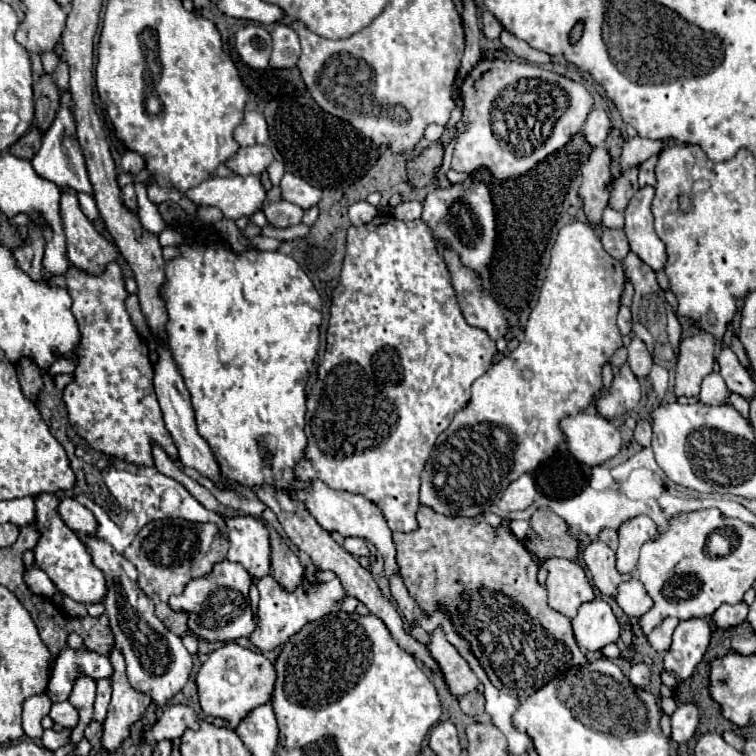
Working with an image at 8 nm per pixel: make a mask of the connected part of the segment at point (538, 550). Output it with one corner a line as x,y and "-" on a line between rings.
538,508
530,520
540,540
526,542
526,548
542,562
558,554
578,554
578,540
566,528
566,522
548,508

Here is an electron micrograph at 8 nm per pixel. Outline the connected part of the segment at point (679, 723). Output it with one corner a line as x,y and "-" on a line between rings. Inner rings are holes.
682,704
676,708
676,712
670,716
670,724
672,724
672,740
674,742
684,742
688,740
696,726
700,722
700,712
694,704

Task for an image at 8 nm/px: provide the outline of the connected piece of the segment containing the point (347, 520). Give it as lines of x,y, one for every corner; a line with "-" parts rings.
316,480
312,484
310,490
306,492
294,492
296,498
300,502
306,504
308,512
316,518
316,522
328,530
328,532
340,532
342,536
358,536
358,538
364,538
368,542
372,542
378,552
384,556
384,572
386,572
386,578
390,582
390,590
392,590
392,598
396,600
396,608
402,612
404,620
408,626
412,626
416,622
416,604
414,600
408,596
400,576
398,576
398,566
396,566
396,544
392,540
392,530
388,528
386,524
386,518
382,514
382,510
370,502
366,496
362,494
352,494
352,492
338,492
338,490
332,490
328,488
324,482

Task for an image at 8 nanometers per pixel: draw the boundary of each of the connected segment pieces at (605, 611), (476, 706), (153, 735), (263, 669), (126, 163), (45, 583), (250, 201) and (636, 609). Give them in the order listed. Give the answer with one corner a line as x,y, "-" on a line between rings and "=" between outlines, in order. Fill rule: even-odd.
592,600
582,604
578,608
578,616
572,620
572,626
574,626
574,636
582,650
592,650
592,652
602,650
606,644
612,644
620,638
620,624
612,614
612,608
604,600
=
470,692
470,694
462,696
458,702
460,702
460,708
464,710
464,714
468,714
468,716
478,716
484,712
484,698
478,692
=
174,704
168,706
158,720
142,732
142,740
146,744
158,744
160,740
174,740
180,738
186,728
198,728
198,716
192,708
=
228,642
218,650
214,650
196,674
200,706
208,716
226,718
230,722
230,728
236,728
238,722
252,708
270,700
274,690
274,680
276,680
276,670
264,654
254,652
250,648
242,648
236,642
=
126,152
126,154
122,156
120,168
122,168
122,172
138,174
138,172
142,172
142,170
146,168
146,162
144,162
144,158
142,158
140,154
136,154
136,152
=
34,566
32,570
26,570
26,572
24,572
24,582
26,582
26,586
28,586
34,594
40,594
40,596
46,596
46,598
52,598
52,596
56,594
54,584
52,584
50,578
46,576
46,572
40,570
38,566
=
212,176
198,186
188,188
184,196
196,206
214,206
222,210
224,218
238,220
242,216
252,216
264,206
266,190
258,176
=
636,576
618,586
616,602
628,616
634,616
634,618
646,614
652,608
652,600

